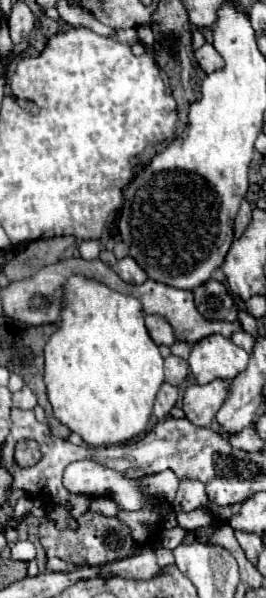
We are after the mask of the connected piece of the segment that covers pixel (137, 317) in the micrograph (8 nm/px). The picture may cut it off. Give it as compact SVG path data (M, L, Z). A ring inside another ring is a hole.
M72 275L64 283L64 309L58 329L50 335L44 347L46 371L44 383L54 417L60 419L72 433L78 433L88 445L116 445L138 437L148 425L154 397L164 383L164 359L158 345L150 339L144 323L142 303L130 295L116 293L104 283L84 275Z

